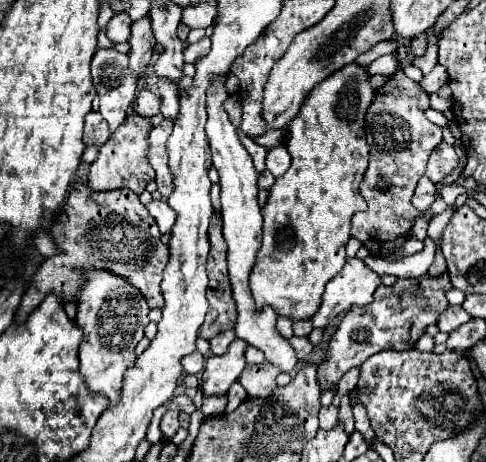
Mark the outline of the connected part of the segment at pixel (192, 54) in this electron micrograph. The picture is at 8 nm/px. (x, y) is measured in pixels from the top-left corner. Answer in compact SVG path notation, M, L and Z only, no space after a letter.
M204 37L198 43L186 47L186 51L184 51L186 63L194 63L198 57L202 57L202 53L206 53L206 49L210 49L210 39L208 37Z

